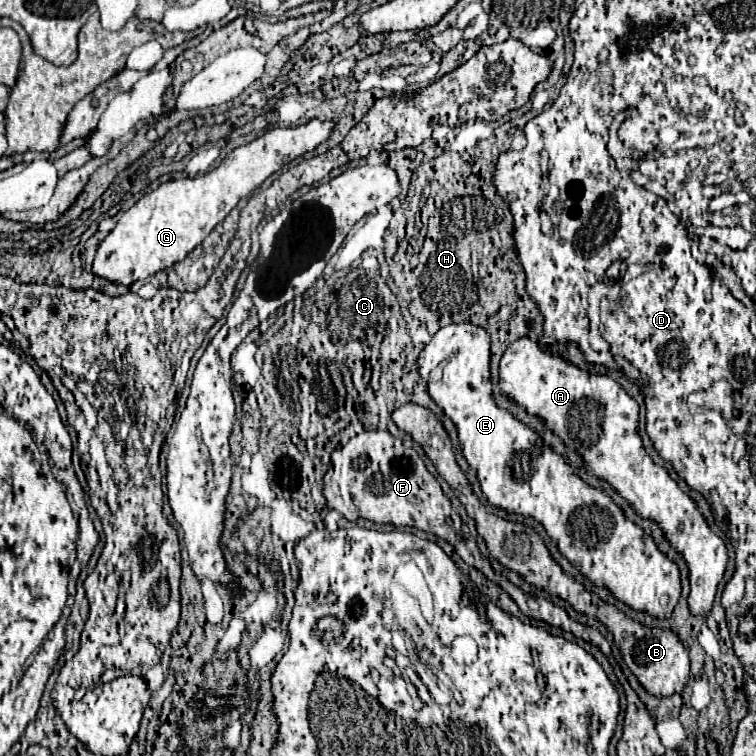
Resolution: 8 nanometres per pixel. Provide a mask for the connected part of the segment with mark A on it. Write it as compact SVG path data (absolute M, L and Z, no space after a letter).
M528 336L518 338L504 352L500 360L500 390L528 414L544 418L546 426L552 428L566 446L582 454L588 470L610 482L616 492L632 504L636 514L652 518L662 526L666 538L684 556L690 568L692 590L688 606L692 614L706 614L712 608L718 582L726 572L728 550L724 540L708 528L698 504L682 492L666 468L656 464L646 452L638 434L640 404L614 378L578 368Z

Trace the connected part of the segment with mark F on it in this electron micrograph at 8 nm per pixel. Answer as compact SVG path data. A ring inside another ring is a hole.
M366 430L332 454L332 466L324 476L324 496L328 506L346 520L366 518L376 524L408 526L436 534L438 538L448 540L466 562L468 550L478 550L474 538L464 538L460 534L460 516L454 512L452 502L442 492L438 480L426 470L418 452L408 448L402 438L394 438L388 430ZM374 466L382 474L378 492L374 492Z

